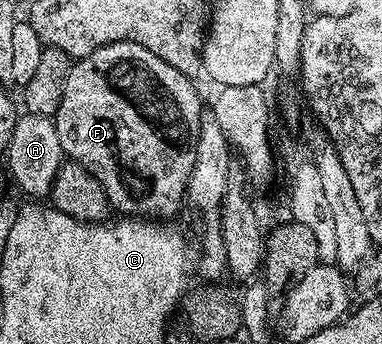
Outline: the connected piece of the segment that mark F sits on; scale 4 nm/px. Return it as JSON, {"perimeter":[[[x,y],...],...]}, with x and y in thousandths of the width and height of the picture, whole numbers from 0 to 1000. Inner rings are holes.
{"perimeter":[[[301,119],[285,131],[257,137],[236,160],[207,169],[191,186],[186,206],[173,218],[173,253],[162,270],[162,299],[152,299],[152,323],[141,343],[147,378],[152,381],[152,416],[162,416],[162,439],[170,459],[183,468],[202,468],[267,544],[283,570],[285,599],[304,608],[306,622],[332,625],[346,637],[450,637],[471,608],[471,593],[484,593],[487,564],[492,555],[492,523],[508,497],[513,471],[513,430],[518,427],[518,392],[524,390],[524,346],[537,337],[539,317],[524,308],[524,270],[513,262],[516,238],[500,224],[476,218],[466,195],[445,195],[435,172],[414,172],[403,148],[372,137],[359,119]]]}

